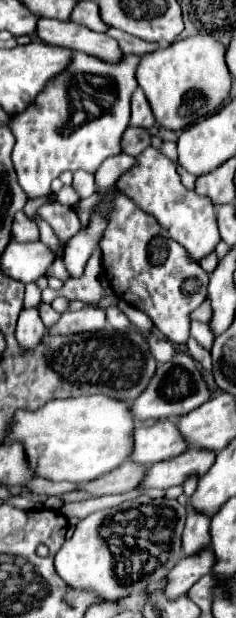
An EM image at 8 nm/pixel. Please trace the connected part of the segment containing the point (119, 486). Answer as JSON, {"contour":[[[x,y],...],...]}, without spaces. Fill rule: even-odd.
{"contour":[[[126,462],[118,468],[114,468],[112,472],[92,480],[90,484],[84,484],[84,486],[78,486],[70,496],[62,494],[60,498],[64,502],[70,502],[72,500],[84,500],[88,496],[104,496],[104,494],[122,494],[122,492],[130,492],[132,488],[136,488],[140,484],[144,476],[144,466],[142,464],[136,464],[136,462]]]}

